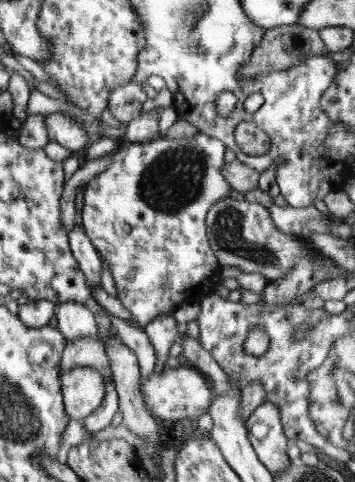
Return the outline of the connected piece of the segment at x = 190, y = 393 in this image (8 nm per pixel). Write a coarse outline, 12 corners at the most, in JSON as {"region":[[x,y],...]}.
{"region":[[183,364],[138,383],[154,417],[195,422],[214,401],[209,381]]}

